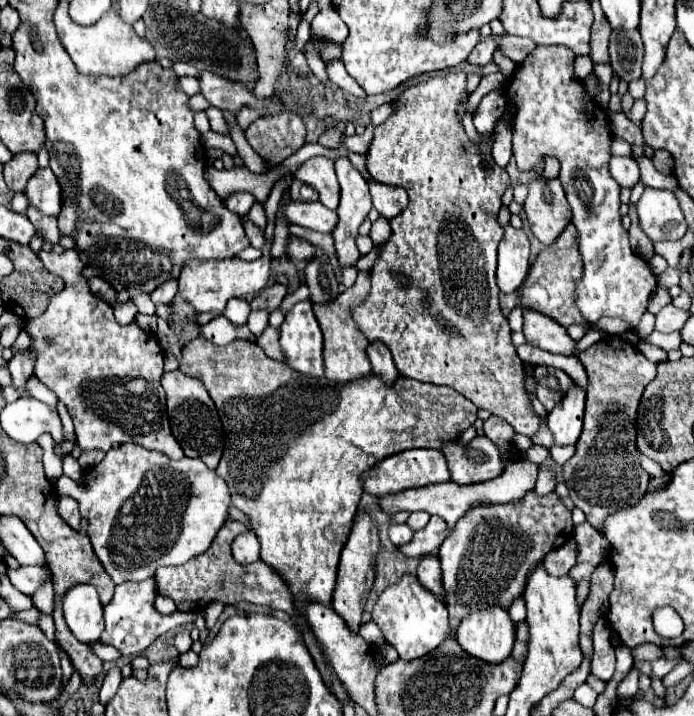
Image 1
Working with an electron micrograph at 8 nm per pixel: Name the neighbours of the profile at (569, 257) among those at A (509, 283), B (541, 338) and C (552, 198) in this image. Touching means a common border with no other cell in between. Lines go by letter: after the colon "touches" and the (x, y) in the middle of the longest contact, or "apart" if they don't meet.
A: touches (526, 275)
B: touches (546, 315)
C: touches (558, 236)

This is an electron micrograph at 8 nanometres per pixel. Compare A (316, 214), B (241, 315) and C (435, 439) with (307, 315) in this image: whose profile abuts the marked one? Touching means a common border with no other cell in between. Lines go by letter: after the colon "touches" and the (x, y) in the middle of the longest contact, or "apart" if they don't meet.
A: apart
B: apart
C: touches (302, 373)

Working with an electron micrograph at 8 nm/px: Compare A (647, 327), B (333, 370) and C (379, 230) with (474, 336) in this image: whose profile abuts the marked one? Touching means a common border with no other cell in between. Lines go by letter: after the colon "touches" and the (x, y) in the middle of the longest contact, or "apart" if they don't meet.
A: apart
B: touches (356, 306)
C: touches (391, 233)

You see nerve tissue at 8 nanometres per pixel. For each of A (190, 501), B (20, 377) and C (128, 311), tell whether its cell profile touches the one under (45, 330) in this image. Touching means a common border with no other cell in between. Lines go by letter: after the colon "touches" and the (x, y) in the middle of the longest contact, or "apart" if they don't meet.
A: touches (146, 448)
B: touches (34, 359)
C: touches (117, 321)

